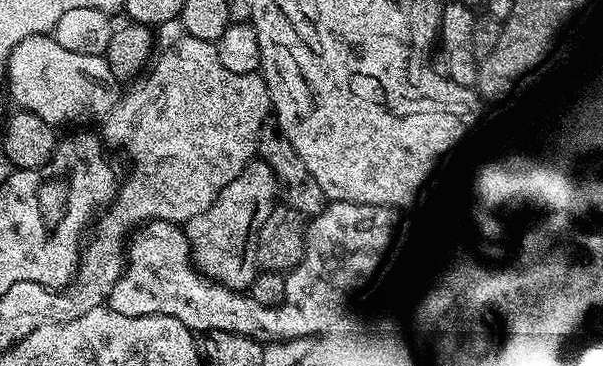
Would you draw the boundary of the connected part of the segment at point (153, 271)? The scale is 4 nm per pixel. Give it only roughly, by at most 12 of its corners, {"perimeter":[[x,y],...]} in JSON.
{"perimeter":[[330,201],[281,300],[203,277],[181,226],[128,239],[108,306],[189,331],[306,341],[331,326],[394,214]]}

